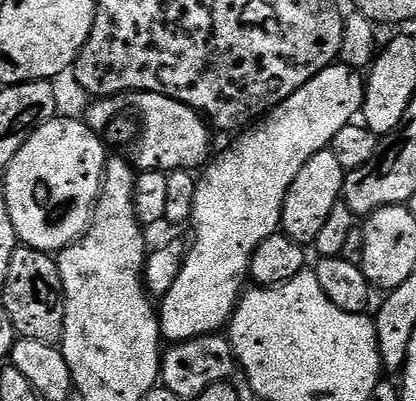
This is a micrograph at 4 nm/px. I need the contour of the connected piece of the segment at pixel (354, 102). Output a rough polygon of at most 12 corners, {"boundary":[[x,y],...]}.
{"boundary":[[326,67],[207,162],[160,335],[220,333],[298,171],[364,105]]}

